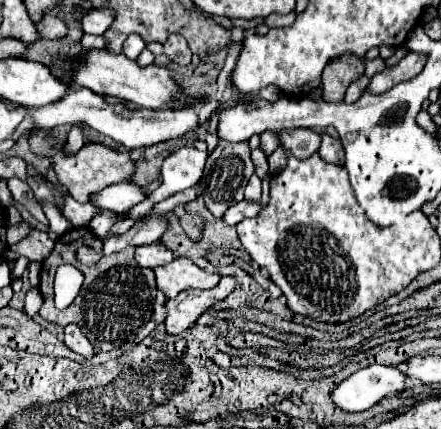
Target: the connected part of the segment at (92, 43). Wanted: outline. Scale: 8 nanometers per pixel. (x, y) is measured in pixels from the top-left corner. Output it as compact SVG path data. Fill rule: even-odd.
M84 33L81 39L81 44L85 50L106 49L106 41L103 36Z

